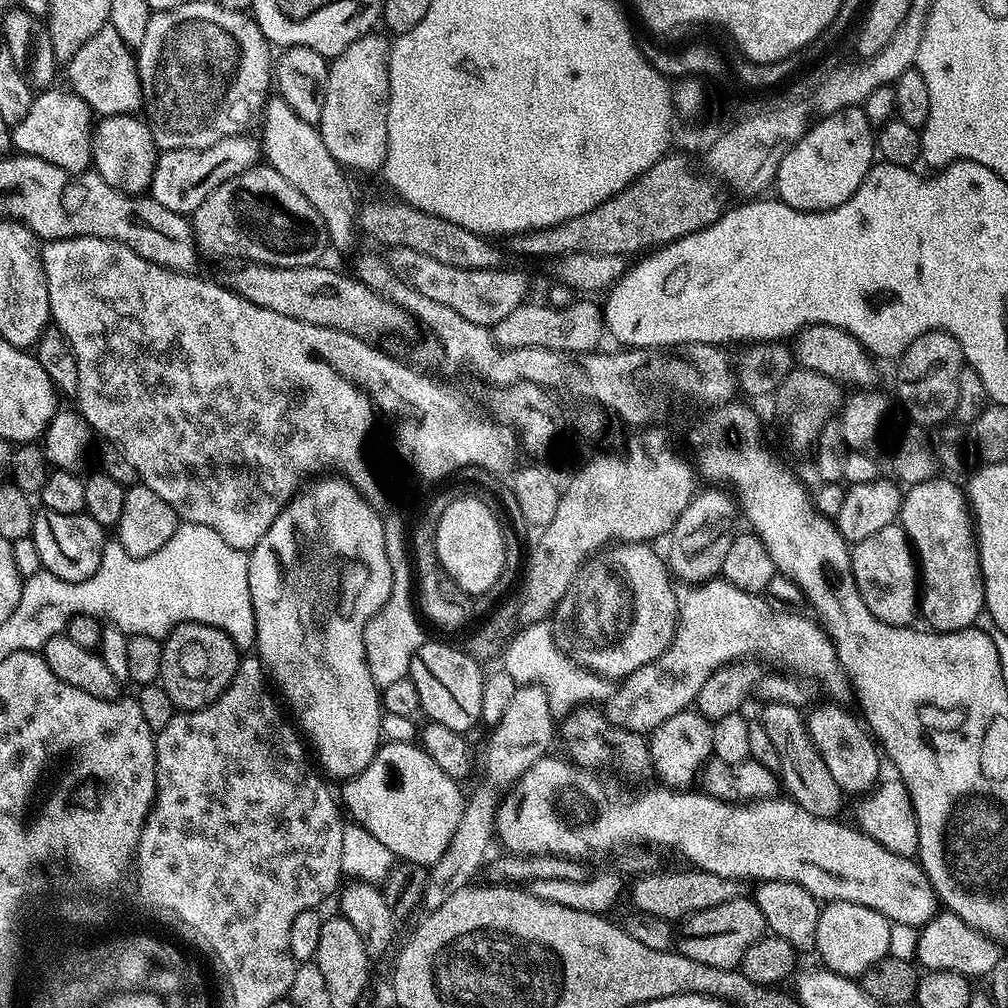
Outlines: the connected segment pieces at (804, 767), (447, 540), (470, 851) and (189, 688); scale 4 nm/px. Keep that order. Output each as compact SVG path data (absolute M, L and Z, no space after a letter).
M767 701L761 706L763 708L758 716L758 722L766 726L770 742L773 742L778 749L780 758L778 772L783 789L785 786L787 790L785 793L789 799L816 817L828 819L835 817L838 814L836 812L842 793L837 782L831 777L826 762L823 762L822 756L818 754L817 748L809 738L807 723L801 709L772 701Z
M472 496L453 498L436 527L436 553L448 577L473 598L488 592L504 572L504 532L496 516Z
M488 795L476 797L473 801L465 803L464 813L458 822L458 830L454 830L454 838L450 838L450 846L446 846L446 854L438 858L427 869L428 880L425 882L420 904L425 913L430 913L438 906L443 906L455 892L469 887L472 880L480 872L484 859L488 856L488 847L494 844L494 831L496 827L496 800Z
M187 622L179 624L168 633L170 642L162 642L164 649L159 683L180 710L205 708L207 704L214 703L228 689L242 659L242 654L234 654L237 646L230 646L228 654L220 654L220 648L206 646L206 642L190 632L190 627L197 626L189 626Z

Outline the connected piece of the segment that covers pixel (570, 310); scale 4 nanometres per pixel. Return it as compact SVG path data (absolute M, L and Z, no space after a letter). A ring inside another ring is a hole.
M525 302L516 307L514 314L506 314L502 322L492 329L494 342L500 349L525 348L538 346L569 354L591 352L599 349L600 335L605 335L606 329L599 311L596 312L588 304L569 303L567 306L549 306ZM548 307L548 308L547 308Z

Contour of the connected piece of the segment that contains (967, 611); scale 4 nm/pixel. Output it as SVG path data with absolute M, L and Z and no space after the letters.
M943 478L911 485L900 501L898 523L918 557L922 577L918 612L928 623L925 625L933 632L957 632L973 627L985 611L984 579L976 554L974 524L961 489L959 492Z

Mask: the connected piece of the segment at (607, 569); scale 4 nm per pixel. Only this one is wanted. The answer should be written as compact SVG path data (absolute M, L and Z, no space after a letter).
M620 542L607 550L601 551L591 557L588 563L581 568L580 575L576 577L568 593L560 599L558 617L560 616L560 628L564 631L565 641L563 640L563 643L566 645L567 651L585 668L591 668L593 672L602 678L607 678L607 676L628 677L632 672L638 670L639 667L646 666L652 660L658 659L672 645L672 638L676 634L676 590L674 580L670 575L668 564L662 559L661 553L659 556L652 548L655 547L648 542Z

